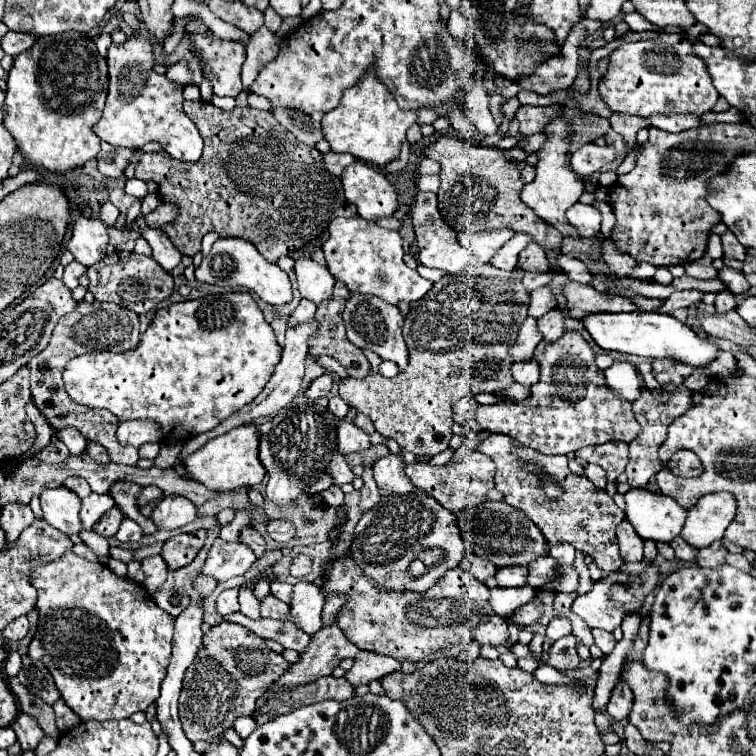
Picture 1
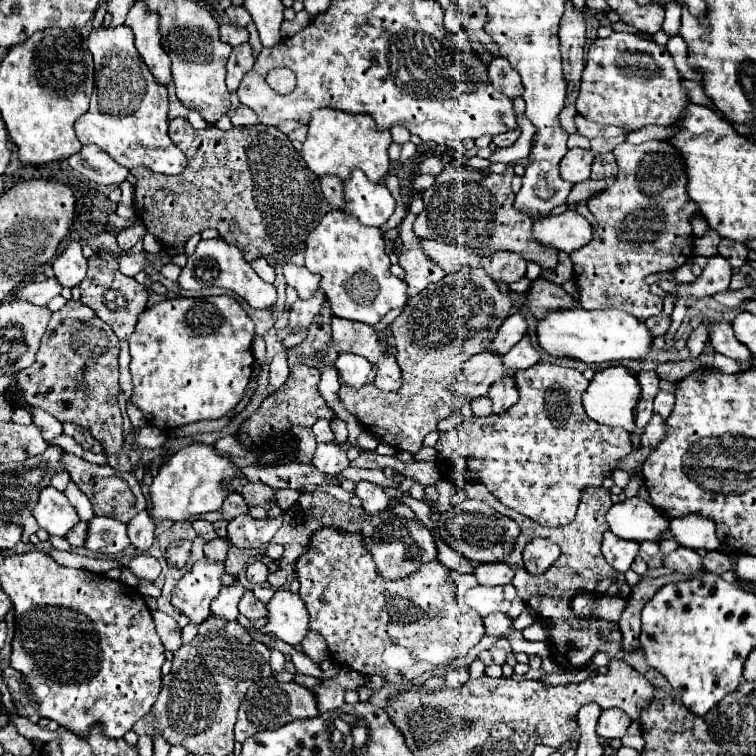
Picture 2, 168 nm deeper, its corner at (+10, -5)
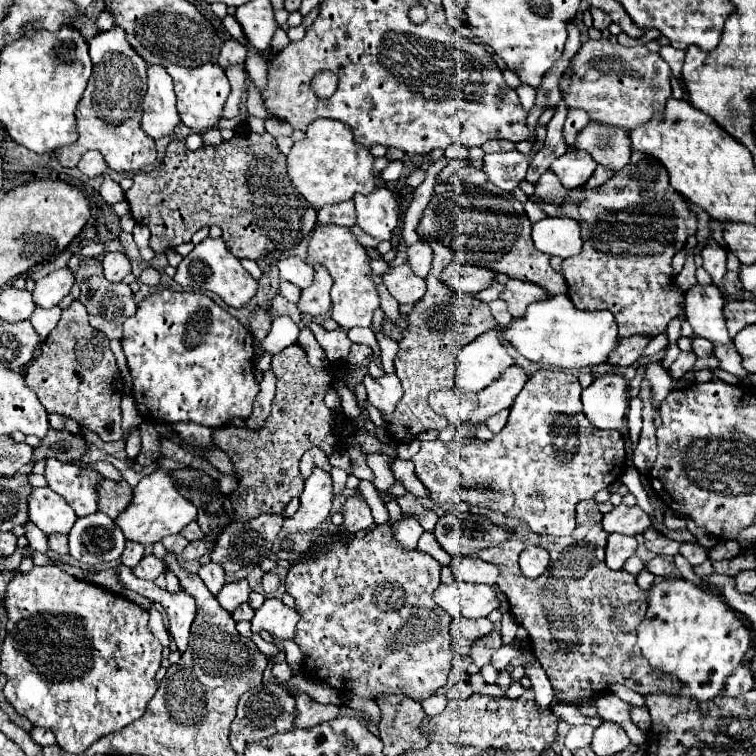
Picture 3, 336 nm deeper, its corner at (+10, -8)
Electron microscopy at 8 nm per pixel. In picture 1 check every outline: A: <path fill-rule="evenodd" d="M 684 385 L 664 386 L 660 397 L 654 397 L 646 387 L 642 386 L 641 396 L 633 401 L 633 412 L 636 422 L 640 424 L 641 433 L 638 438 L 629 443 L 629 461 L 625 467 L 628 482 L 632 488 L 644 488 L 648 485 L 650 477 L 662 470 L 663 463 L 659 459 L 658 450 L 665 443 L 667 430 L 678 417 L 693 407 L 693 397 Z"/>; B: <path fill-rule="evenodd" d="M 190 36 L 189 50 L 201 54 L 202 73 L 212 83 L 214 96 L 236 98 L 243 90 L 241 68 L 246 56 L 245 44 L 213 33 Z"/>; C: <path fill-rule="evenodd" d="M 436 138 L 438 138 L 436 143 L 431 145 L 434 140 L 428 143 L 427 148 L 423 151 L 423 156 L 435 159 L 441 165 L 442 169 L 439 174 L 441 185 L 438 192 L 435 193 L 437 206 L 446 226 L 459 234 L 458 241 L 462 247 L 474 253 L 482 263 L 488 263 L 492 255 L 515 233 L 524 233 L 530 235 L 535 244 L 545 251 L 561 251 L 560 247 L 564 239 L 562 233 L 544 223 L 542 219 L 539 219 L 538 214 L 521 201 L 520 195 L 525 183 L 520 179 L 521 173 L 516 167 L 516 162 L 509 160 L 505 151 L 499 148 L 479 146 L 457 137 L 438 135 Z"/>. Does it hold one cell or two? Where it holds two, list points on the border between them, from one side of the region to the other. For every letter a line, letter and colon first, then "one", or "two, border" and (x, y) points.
A: one
B: one
C: two, border (515, 232), (510, 228), (502, 227), (478, 232), (463, 231), (459, 234)

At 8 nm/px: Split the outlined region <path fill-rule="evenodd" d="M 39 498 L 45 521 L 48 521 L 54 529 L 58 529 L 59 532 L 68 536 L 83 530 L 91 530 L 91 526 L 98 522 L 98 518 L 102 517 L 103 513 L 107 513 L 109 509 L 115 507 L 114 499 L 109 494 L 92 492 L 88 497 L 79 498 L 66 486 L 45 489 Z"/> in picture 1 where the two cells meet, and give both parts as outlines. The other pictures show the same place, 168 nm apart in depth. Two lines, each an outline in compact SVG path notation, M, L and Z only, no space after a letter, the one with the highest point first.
M66 486L45 489L39 496L45 521L65 535L84 530L80 518L81 498Z
M92 492L88 497L81 498L80 518L84 530L91 530L91 526L98 522L98 518L112 507L115 507L115 502L109 494Z

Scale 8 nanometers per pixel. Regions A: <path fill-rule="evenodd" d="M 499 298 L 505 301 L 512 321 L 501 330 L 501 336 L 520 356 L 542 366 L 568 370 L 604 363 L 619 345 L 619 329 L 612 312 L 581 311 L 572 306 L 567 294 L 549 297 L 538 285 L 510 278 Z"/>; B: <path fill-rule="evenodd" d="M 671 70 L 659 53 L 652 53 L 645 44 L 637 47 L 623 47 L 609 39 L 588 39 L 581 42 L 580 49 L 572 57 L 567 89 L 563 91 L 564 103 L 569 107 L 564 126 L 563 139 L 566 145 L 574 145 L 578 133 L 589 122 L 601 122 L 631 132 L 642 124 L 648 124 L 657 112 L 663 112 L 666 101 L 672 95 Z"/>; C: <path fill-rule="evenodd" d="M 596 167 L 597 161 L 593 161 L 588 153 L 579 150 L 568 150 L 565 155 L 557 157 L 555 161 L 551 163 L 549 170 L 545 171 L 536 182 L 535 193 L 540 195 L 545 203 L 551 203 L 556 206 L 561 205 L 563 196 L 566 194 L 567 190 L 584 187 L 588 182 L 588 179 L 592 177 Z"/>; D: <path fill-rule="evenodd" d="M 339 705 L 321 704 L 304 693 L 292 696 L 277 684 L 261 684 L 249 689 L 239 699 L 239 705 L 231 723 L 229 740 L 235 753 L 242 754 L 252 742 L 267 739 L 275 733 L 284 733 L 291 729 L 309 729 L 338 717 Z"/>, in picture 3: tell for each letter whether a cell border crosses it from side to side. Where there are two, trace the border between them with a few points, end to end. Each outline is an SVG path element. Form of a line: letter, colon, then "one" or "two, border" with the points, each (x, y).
A: two, border (549, 297), (535, 300), (523, 312), (522, 316), (513, 318)
B: two, border (569, 108), (581, 108), (591, 121)
C: two, border (548, 170), (551, 170), (557, 176), (566, 190)
D: two, border (295, 696), (296, 713), (292, 725), (293, 728)

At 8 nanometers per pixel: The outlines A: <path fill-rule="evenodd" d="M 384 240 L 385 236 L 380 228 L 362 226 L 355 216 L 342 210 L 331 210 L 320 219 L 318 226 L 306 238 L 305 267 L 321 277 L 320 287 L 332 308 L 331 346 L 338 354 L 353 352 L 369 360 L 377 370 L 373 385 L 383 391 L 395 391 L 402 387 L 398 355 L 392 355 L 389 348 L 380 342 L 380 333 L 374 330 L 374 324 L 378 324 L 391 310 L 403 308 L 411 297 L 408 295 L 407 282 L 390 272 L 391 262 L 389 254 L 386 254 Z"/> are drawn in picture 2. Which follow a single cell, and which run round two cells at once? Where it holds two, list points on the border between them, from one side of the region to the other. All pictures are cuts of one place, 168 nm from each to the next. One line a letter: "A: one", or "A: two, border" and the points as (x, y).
A: two, border (333, 316), (345, 317), (348, 320), (361, 321), (373, 326)

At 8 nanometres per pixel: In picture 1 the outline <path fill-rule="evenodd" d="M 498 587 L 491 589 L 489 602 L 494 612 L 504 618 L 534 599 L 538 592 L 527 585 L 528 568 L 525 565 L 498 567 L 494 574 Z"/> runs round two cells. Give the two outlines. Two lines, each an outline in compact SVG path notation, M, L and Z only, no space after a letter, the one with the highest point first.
M525 565L498 567L494 574L499 587L514 588L527 584L528 568Z
M523 585L514 588L495 587L490 591L489 602L494 612L504 618L512 612L534 599L538 592L530 585Z

